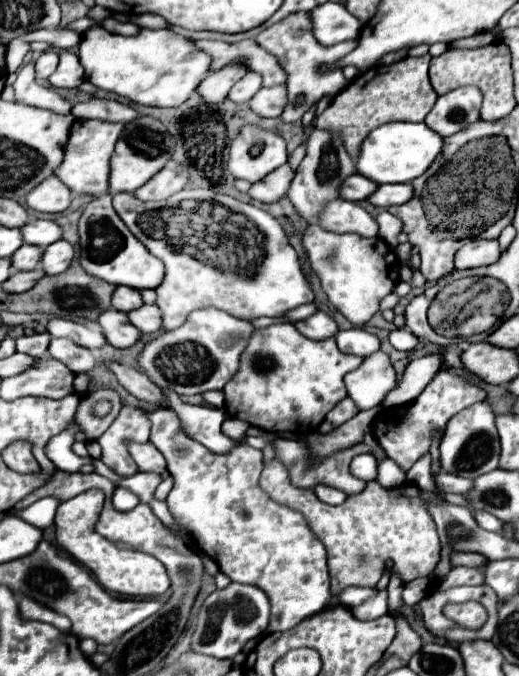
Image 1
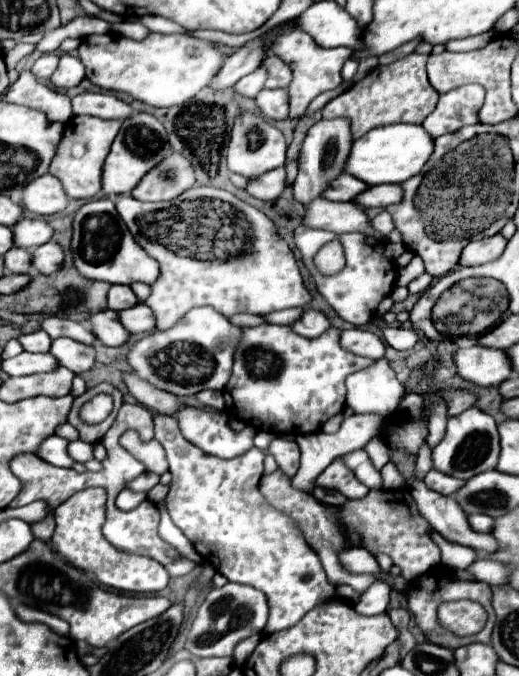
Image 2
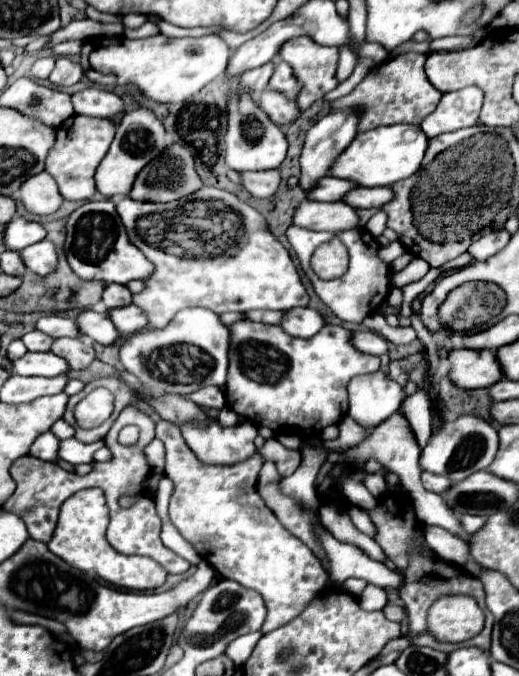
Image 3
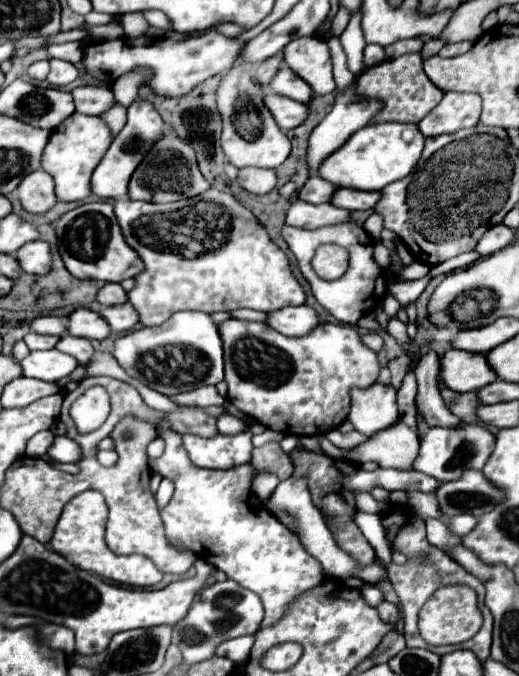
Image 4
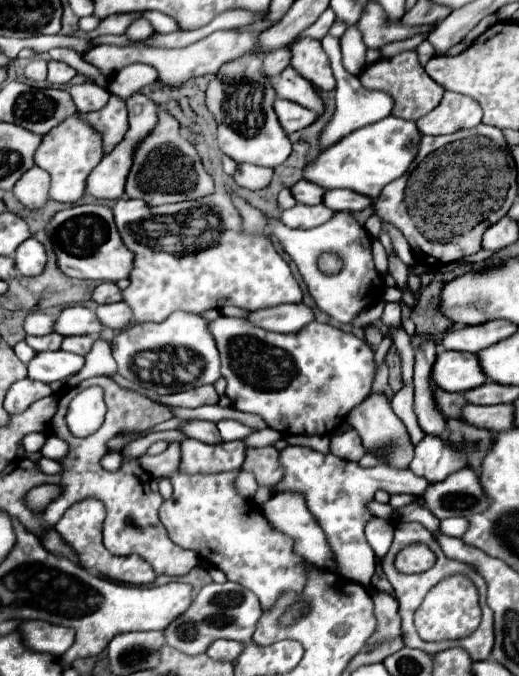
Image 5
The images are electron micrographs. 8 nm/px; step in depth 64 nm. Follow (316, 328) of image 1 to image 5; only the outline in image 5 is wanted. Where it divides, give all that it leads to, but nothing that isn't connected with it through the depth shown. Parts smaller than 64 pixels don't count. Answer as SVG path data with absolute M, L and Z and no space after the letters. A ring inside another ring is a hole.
M302 302L300 304L280 304L280 306L248 312L246 320L252 326L264 328L264 330L290 334L290 332L298 332L302 326L312 322L314 312Z

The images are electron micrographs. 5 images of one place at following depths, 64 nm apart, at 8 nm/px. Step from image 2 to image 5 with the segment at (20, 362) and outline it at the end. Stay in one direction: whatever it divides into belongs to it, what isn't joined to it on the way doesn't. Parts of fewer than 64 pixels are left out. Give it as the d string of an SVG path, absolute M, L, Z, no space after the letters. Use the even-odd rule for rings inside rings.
M38 352L36 358L28 364L28 378L38 382L56 382L64 380L84 368L84 356L72 352Z

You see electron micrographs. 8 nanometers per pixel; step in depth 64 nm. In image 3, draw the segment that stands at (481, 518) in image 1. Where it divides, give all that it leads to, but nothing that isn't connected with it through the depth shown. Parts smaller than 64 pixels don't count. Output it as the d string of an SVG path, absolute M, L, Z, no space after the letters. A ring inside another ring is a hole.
M464 514L464 516L460 516L460 524L462 524L462 530L466 534L474 534L476 530L480 530L484 526L484 518L482 516L472 516L472 514Z

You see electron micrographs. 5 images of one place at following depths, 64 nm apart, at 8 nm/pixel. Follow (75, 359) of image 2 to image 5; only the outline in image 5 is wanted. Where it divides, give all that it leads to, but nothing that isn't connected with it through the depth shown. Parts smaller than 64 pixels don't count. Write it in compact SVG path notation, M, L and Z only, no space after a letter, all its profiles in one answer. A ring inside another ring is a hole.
M66 336L64 342L62 342L62 350L86 356L90 352L92 344L94 344L92 336Z

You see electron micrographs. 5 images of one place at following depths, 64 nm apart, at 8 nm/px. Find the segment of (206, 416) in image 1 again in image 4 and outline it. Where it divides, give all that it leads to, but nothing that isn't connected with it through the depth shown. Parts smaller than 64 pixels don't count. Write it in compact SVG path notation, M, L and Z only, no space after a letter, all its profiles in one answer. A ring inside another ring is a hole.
M242 432L236 436L218 434L216 438L210 440L184 434L182 440L192 464L208 470L226 470L230 466L246 464L252 452L250 432Z

